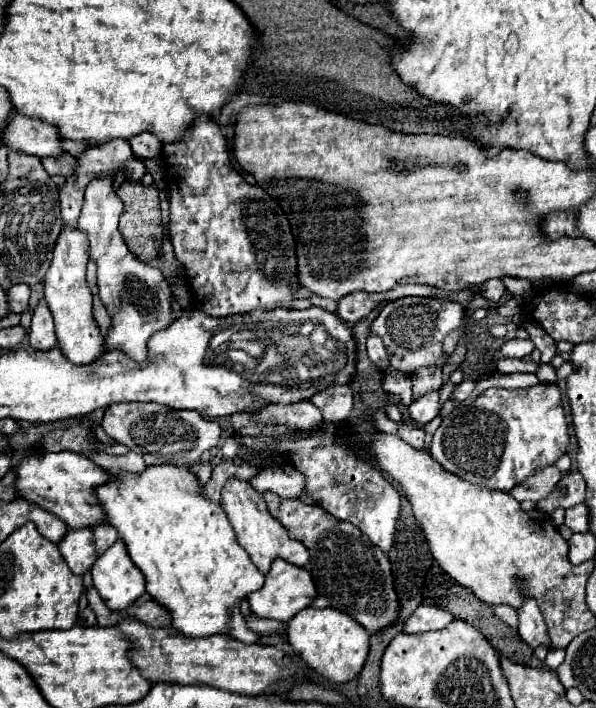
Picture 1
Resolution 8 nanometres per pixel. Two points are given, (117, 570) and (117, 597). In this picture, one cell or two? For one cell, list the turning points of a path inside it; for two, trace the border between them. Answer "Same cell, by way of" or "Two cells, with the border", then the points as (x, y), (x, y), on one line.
Same cell, by way of (120, 584)

